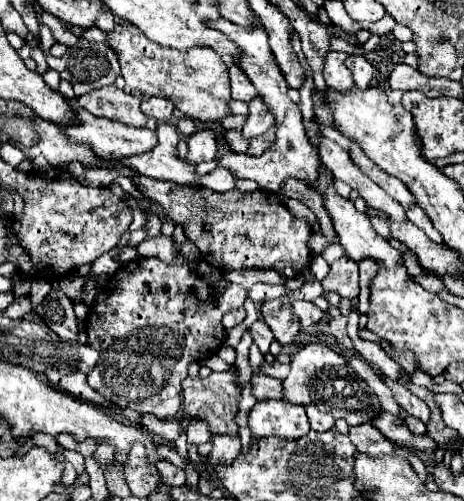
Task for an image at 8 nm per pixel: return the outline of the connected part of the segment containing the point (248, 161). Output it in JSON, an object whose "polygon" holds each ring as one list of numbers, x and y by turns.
{"polygon":[[224,18,212,20,208,24,220,32,224,32,242,50,242,58,236,60,236,64,246,72,250,82,256,86,258,94,264,98,268,108,274,112,276,126,278,126,276,142,264,154,250,156,250,154,240,154,240,152,226,152,218,158,218,164,230,168,236,178,250,178,250,180,258,182,260,188,264,188,268,192,278,192,278,188,282,186,286,176,292,176,292,178,302,180,304,184,310,184,316,188,316,184,318,184,316,182,318,180,318,156,316,156,316,150,312,148,312,144,308,142,306,130,302,126,300,108,288,98,288,84,284,80,284,74,280,72,280,68,276,64,276,58,272,56,272,50,268,44,268,34,262,28,248,32,248,30,238,28,236,24,232,24]]}

